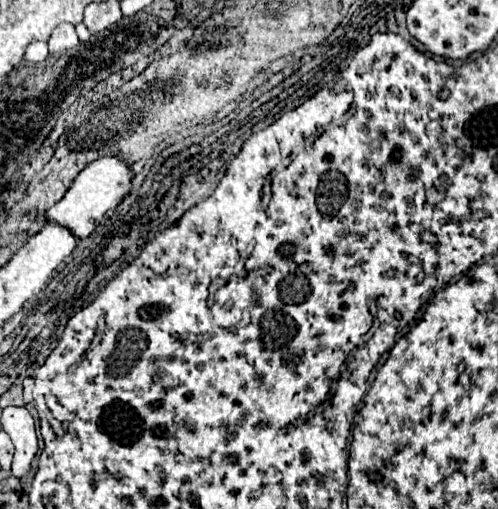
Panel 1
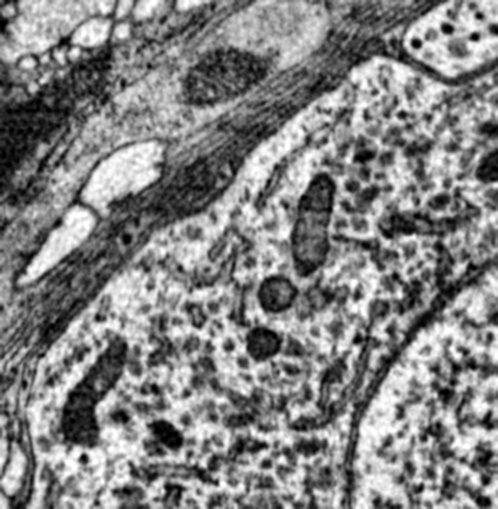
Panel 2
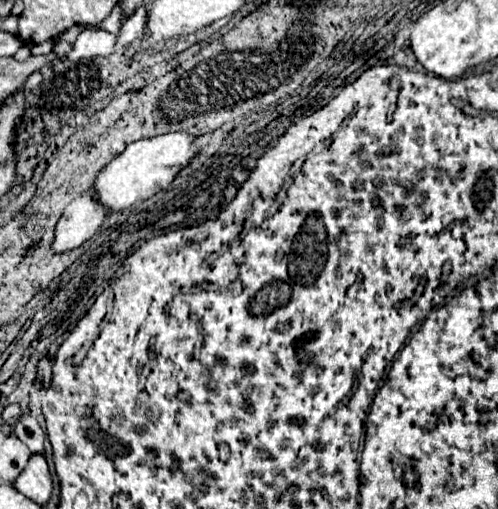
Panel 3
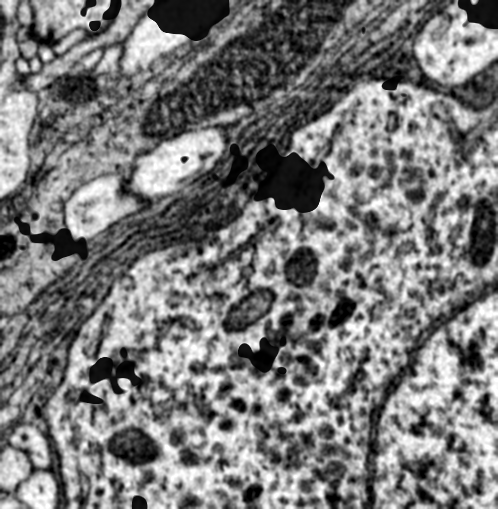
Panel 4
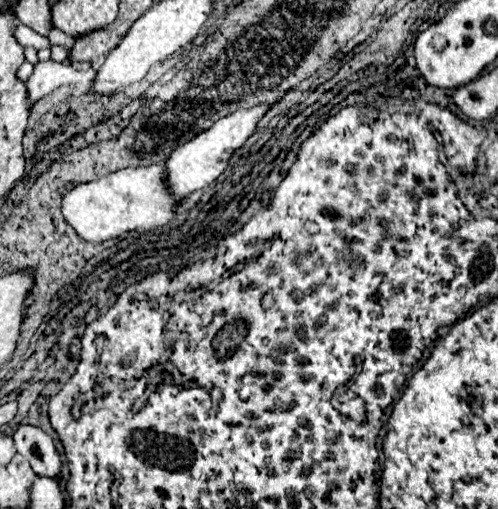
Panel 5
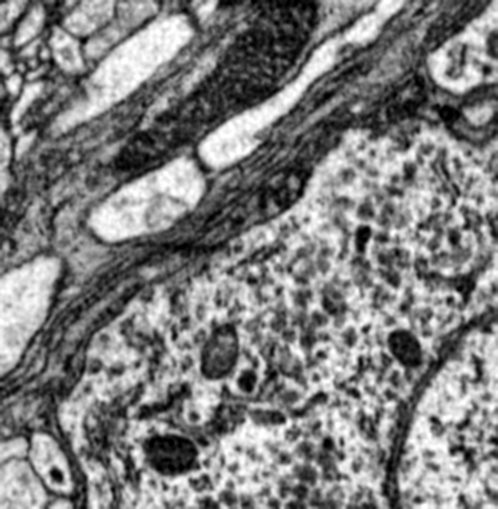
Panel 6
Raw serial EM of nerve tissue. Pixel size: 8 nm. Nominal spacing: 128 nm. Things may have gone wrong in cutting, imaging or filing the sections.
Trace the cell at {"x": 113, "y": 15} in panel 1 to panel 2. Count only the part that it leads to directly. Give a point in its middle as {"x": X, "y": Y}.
{"x": 97, "y": 31}

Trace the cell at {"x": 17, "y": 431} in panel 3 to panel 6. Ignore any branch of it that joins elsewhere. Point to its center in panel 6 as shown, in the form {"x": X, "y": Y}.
{"x": 47, "y": 459}

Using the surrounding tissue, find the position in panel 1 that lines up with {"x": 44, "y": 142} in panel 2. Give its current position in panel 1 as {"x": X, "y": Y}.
{"x": 33, "y": 143}

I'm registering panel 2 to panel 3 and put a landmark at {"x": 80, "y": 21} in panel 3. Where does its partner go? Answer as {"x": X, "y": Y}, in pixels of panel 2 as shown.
{"x": 78, "y": 31}

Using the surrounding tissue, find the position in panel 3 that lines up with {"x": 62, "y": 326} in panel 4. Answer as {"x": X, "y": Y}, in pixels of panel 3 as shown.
{"x": 66, "y": 327}

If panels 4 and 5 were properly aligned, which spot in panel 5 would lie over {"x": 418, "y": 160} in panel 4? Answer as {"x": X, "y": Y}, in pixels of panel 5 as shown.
{"x": 417, "y": 163}

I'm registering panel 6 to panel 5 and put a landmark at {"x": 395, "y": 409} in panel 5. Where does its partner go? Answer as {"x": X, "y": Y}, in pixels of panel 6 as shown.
{"x": 397, "y": 409}

